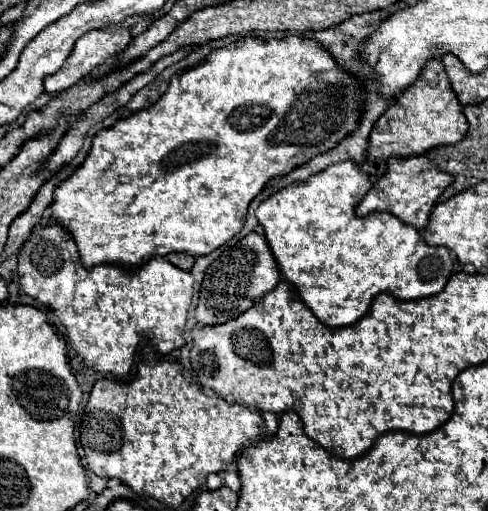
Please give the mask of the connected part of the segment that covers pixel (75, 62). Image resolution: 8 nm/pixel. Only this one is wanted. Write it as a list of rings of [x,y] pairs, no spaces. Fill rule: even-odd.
[[[96,30],[86,32],[70,52],[66,64],[56,72],[44,78],[44,88],[48,94],[56,94],[78,84],[86,74],[90,74],[96,66],[104,64],[106,58],[120,54],[132,42],[128,30]]]

